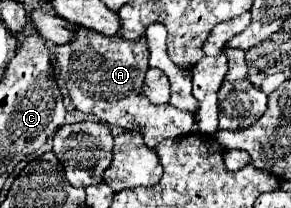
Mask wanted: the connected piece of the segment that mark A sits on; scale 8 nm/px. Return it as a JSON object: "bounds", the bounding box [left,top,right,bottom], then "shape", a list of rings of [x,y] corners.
{"bounds":[54,27,192,149],"shape":[[[78,27],[76,41],[64,47],[54,47],[62,79],[70,91],[70,99],[82,113],[96,115],[102,123],[118,125],[126,131],[140,131],[144,143],[154,149],[164,139],[174,139],[192,129],[192,115],[176,111],[172,105],[154,105],[142,95],[144,77],[148,71],[148,47],[142,37],[138,43],[122,37],[106,37]]]}

